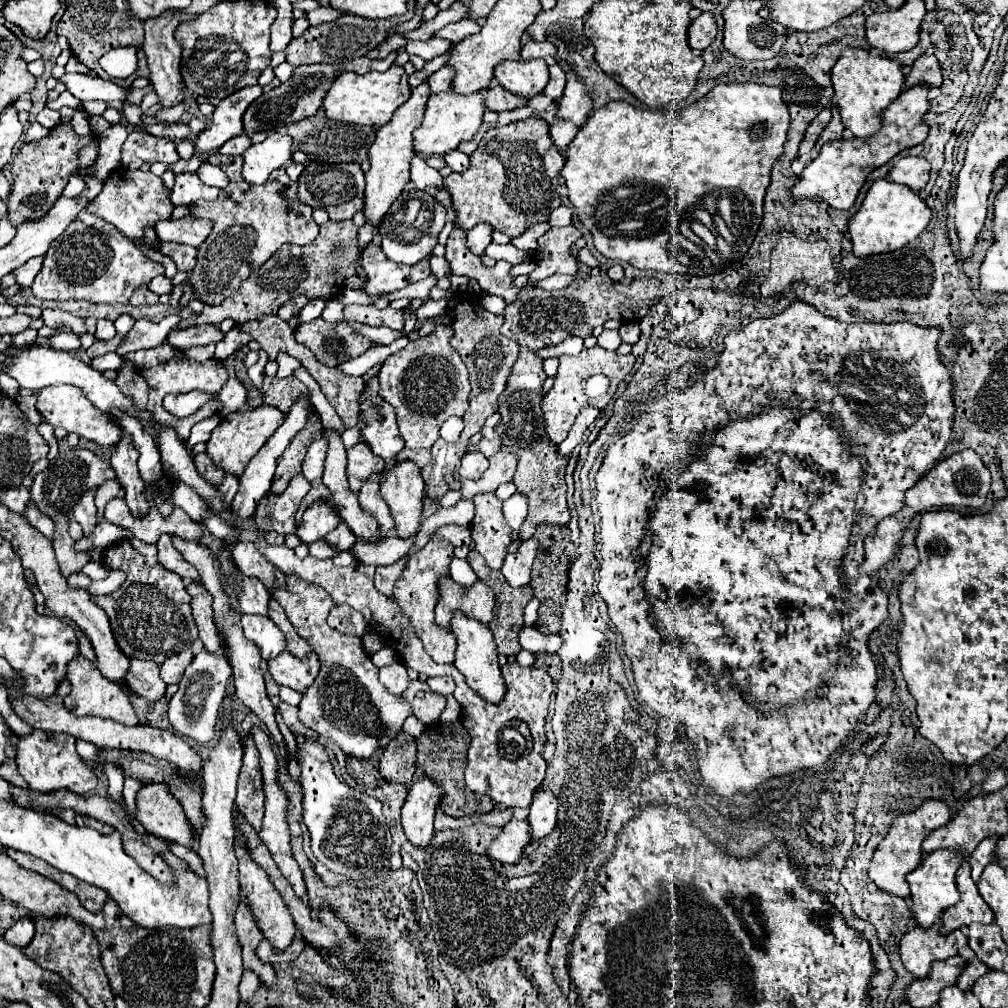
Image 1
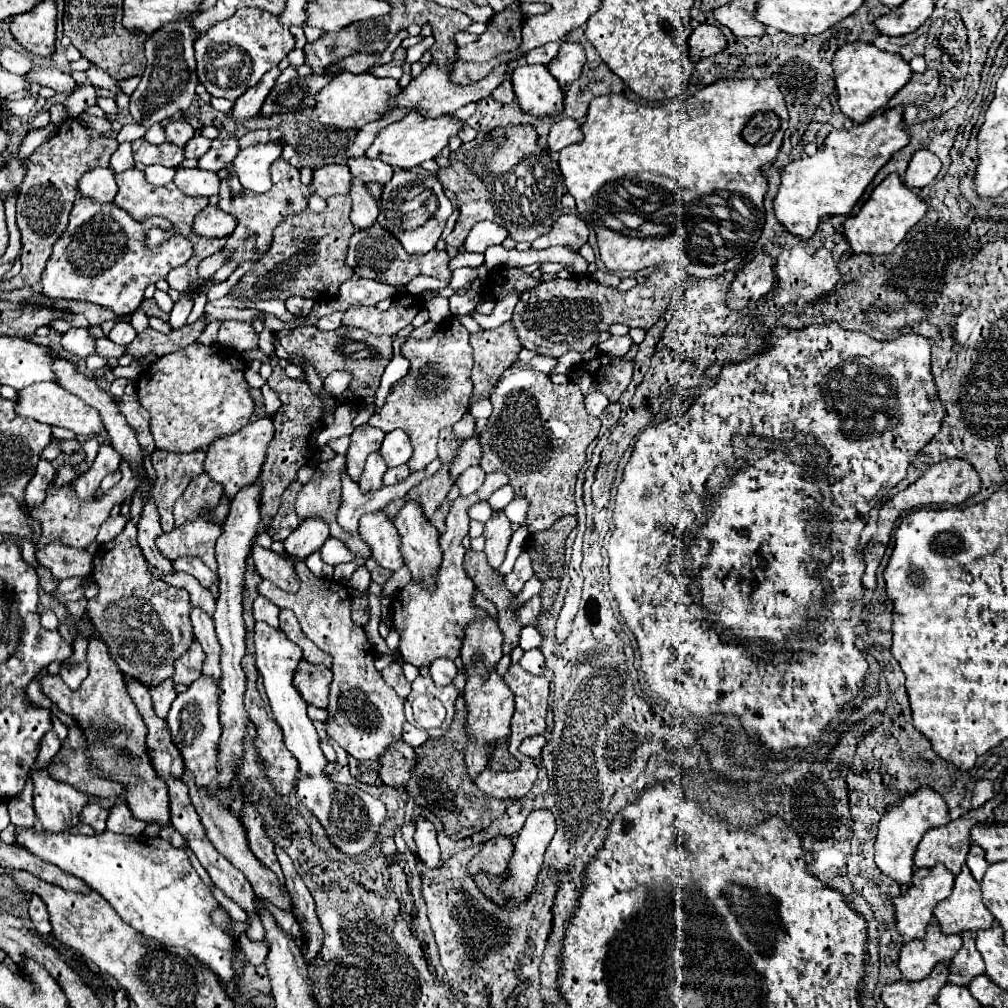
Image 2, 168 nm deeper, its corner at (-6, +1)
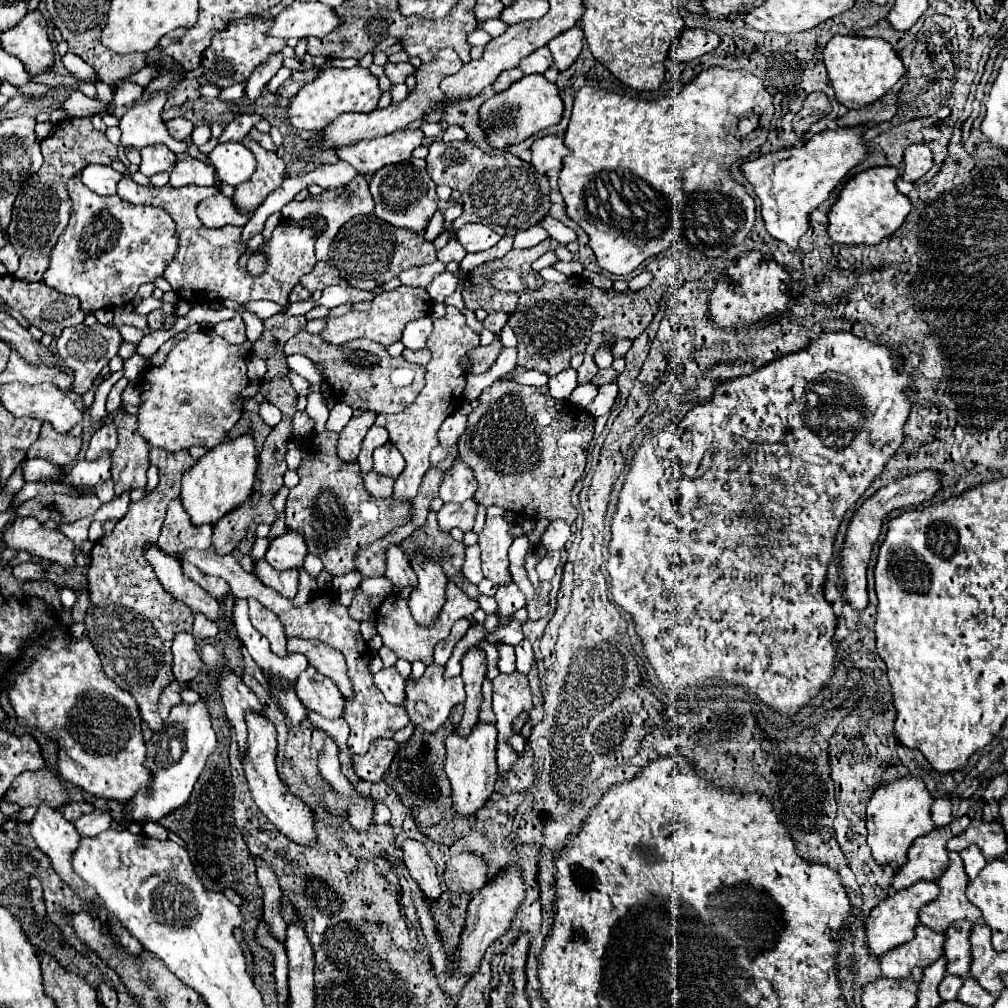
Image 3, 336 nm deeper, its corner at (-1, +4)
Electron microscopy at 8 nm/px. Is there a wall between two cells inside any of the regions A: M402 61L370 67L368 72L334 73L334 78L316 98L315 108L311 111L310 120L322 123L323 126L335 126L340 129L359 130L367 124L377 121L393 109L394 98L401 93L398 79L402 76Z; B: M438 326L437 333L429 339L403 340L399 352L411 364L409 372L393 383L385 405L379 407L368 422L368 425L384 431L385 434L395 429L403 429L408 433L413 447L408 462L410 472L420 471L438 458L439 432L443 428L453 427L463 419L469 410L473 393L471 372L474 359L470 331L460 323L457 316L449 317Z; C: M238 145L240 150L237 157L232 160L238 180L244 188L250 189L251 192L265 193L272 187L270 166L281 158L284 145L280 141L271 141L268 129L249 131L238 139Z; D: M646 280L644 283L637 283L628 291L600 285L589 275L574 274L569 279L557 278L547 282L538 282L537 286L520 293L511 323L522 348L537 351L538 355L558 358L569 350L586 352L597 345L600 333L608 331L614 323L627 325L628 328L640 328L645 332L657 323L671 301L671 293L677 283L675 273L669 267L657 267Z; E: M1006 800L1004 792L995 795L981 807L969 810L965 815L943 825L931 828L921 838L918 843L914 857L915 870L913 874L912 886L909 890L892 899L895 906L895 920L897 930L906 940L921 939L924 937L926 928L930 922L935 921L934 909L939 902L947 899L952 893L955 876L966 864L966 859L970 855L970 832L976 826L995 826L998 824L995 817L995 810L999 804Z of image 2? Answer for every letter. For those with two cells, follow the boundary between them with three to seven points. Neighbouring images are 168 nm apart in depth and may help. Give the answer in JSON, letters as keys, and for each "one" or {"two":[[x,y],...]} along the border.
{"A":{"two":[[368,72],[379,77],[391,77],[397,80]]},"B":"one","C":{"two":[[270,140],[244,146],[240,149]]},"D":"one","E":{"two":[[915,869],[942,862],[955,875]]}}

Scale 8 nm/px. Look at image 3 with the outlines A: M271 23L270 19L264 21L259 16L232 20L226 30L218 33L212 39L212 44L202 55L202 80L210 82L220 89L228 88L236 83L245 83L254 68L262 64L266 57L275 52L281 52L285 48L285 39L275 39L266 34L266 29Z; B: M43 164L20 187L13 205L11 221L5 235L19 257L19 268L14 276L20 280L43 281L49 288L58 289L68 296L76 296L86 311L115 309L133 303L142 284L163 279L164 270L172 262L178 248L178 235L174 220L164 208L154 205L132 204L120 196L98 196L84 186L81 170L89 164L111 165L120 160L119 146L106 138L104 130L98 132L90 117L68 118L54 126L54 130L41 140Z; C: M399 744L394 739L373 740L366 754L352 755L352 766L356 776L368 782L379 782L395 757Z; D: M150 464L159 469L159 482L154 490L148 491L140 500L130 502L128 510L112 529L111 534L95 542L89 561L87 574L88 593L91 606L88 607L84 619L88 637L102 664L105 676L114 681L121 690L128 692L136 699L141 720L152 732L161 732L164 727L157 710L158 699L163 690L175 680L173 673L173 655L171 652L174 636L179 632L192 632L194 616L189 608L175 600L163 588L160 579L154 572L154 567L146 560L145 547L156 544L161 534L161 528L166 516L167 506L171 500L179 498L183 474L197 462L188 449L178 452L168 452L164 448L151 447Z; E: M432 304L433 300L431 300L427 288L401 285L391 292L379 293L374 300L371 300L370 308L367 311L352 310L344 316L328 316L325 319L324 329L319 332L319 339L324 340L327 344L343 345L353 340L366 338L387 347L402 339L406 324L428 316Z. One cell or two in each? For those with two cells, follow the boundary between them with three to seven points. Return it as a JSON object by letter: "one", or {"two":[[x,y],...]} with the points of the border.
{"A":"one","B":{"two":[[79,174],[75,173],[66,182],[71,212],[67,224],[51,249],[43,280]]},"C":"one","D":"one","E":"one"}

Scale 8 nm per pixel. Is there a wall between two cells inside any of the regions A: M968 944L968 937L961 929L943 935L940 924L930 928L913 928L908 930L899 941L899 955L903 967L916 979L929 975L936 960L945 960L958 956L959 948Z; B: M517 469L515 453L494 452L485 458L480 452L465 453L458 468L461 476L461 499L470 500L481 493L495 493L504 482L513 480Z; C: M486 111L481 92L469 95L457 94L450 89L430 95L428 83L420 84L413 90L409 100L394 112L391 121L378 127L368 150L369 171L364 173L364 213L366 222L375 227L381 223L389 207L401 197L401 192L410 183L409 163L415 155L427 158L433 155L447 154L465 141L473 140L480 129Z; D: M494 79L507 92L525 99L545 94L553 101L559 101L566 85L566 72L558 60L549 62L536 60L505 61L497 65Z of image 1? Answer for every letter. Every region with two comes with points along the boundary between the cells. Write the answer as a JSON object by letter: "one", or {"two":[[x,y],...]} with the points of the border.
{"A":"one","B":{"two":[[488,458],[488,466],[479,477],[476,479],[461,479]]},"C":{"two":[[429,94],[424,104],[420,123],[412,131],[411,135],[412,150],[416,154]]},"D":{"two":[[548,62],[549,76],[542,89],[542,93]]}}

